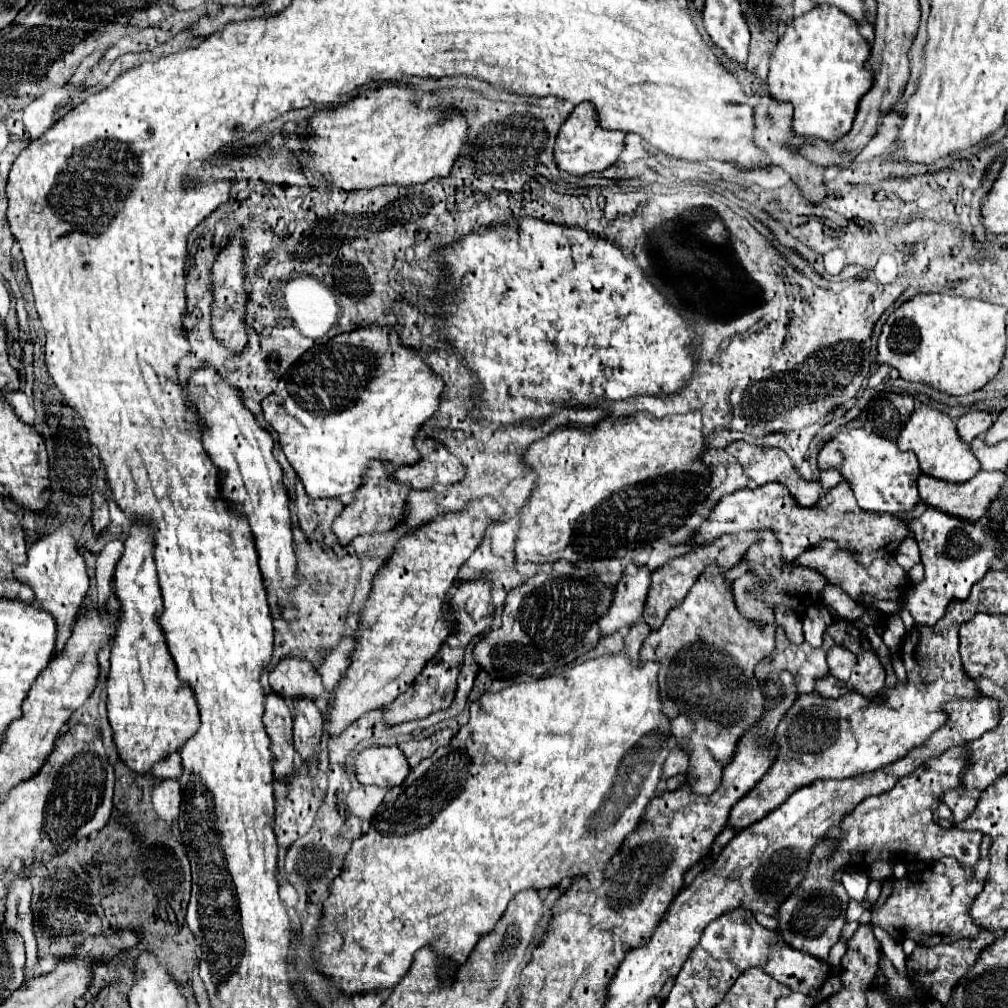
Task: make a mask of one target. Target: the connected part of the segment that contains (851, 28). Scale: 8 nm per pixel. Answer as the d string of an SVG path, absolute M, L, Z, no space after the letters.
M818 4L808 14L792 20L778 40L778 46L770 60L768 72L768 88L776 100L786 100L794 106L794 132L802 136L816 136L828 142L834 142L850 132L858 100L870 90L872 86L872 70L868 66L870 46L858 30L858 24L830 4Z

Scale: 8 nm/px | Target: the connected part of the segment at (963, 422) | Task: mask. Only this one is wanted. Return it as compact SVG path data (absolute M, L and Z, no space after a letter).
M972 410L960 416L956 426L958 426L958 434L962 436L962 440L972 442L976 436L984 434L992 426L992 414L984 410Z

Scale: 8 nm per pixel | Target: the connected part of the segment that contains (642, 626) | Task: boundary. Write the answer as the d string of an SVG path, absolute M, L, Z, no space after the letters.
M638 622L638 624L634 624L634 626L630 628L630 632L626 634L626 638L624 638L624 642L626 642L624 652L630 654L632 660L638 660L640 646L642 646L642 642L644 642L644 638L646 638L648 634L650 634L650 626L648 626L646 622Z

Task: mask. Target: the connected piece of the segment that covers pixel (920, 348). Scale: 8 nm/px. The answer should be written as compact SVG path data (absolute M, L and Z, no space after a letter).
M918 294L896 308L878 338L878 362L890 364L900 372L900 378L926 382L932 388L962 396L986 386L1000 370L1006 354L1006 308L982 300L954 298L948 294Z

